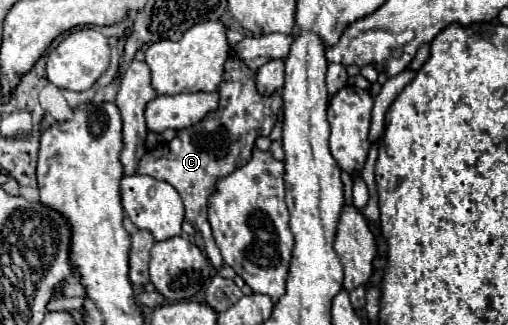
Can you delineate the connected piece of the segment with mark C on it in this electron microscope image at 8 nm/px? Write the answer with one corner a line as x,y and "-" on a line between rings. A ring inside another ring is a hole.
228,57
226,73
220,83
218,109
200,123
176,131
176,137
170,143
146,151
146,155
140,161
140,169
138,169
140,175
150,175
154,179
166,181
180,193
186,207
186,219
202,233
206,255
216,269
220,269
224,261
212,241
212,233
208,225
208,215
206,215
208,193
212,193
212,185
216,183
216,179
232,173
236,167
248,161
254,147
254,139
258,135
270,135
280,105
282,105
282,97
278,93
270,97
260,95
254,85
254,73
248,71
244,65
240,65
236,57
-
156,151
162,151
158,159
156,159

